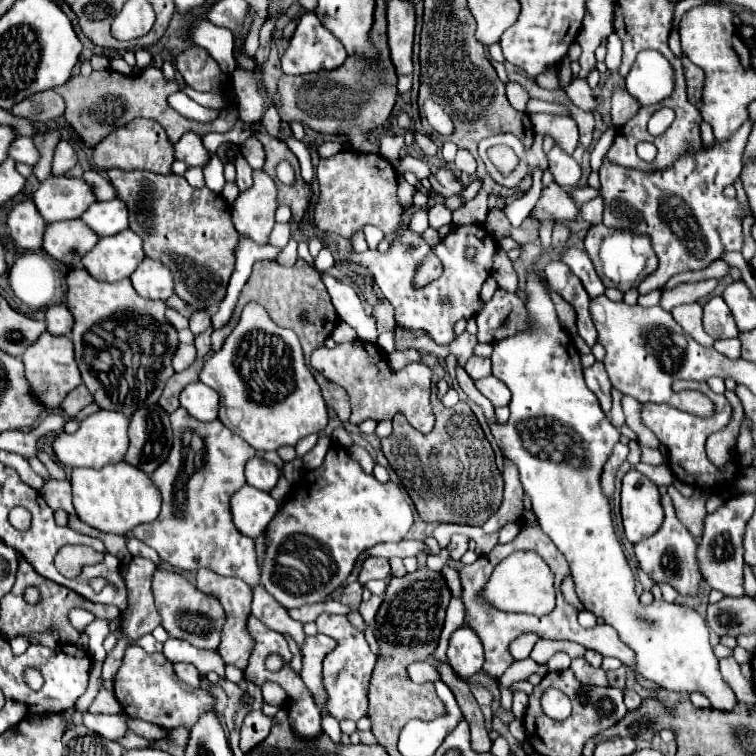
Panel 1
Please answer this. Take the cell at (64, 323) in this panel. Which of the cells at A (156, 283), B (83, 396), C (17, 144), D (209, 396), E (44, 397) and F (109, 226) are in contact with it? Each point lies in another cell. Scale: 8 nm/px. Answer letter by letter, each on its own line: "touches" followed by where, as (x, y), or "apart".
A: apart
B: apart
C: apart
D: apart
E: touches (56, 334)
F: apart

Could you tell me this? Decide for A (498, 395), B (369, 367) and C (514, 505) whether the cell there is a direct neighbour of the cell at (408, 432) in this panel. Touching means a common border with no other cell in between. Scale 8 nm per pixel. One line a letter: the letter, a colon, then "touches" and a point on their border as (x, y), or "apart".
A: apart
B: touches (430, 395)
C: touches (501, 500)

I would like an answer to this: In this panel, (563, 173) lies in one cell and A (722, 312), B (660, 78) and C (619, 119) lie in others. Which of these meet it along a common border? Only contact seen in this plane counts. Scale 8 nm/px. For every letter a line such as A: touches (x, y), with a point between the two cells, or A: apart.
A: apart
B: apart
C: apart

